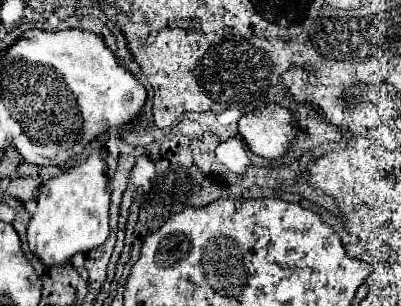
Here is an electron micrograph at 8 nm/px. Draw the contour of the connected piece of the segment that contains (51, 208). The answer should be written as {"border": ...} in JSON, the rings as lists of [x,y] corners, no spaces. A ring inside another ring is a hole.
{"border":[[[93,153],[85,163],[47,181],[37,195],[37,211],[27,227],[31,253],[45,267],[55,267],[69,263],[77,253],[87,253],[99,247],[109,235],[109,195],[107,165],[99,153]]]}

